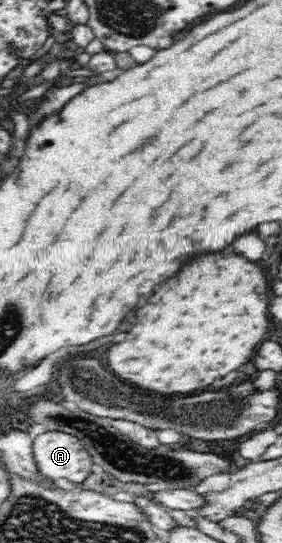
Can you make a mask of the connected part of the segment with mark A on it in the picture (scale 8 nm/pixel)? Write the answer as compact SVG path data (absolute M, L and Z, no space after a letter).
M47 430L33 440L34 459L40 474L65 485L83 483L90 476L93 458L78 437L60 430Z

